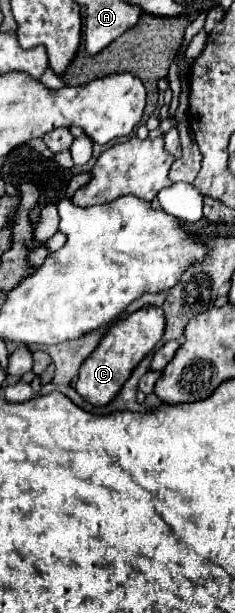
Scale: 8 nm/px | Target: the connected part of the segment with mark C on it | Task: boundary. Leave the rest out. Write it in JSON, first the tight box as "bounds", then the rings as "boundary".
{"bounds":[74,308,164,406],"boundary":[[[142,308],[128,318],[112,324],[98,344],[98,348],[82,362],[80,376],[74,384],[76,392],[88,400],[94,406],[106,406],[116,398],[124,382],[130,378],[132,370],[138,366],[138,362],[158,344],[158,340],[164,334],[164,314],[160,308]]]}

